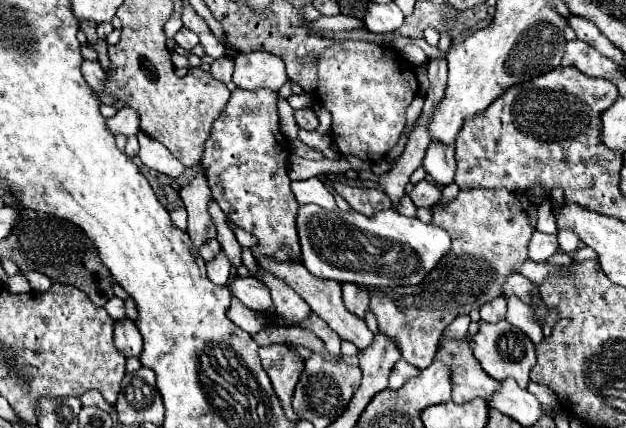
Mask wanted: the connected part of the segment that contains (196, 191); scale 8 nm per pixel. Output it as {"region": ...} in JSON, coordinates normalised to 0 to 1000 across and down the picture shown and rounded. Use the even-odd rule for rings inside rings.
{"region":[[[316,388],[310,421],[288,444],[294,481],[300,491],[300,551],[310,584],[319,584],[326,565],[345,556],[345,528],[335,509],[332,477],[339,472],[339,444],[332,444],[332,421],[326,416],[326,393]]]}

